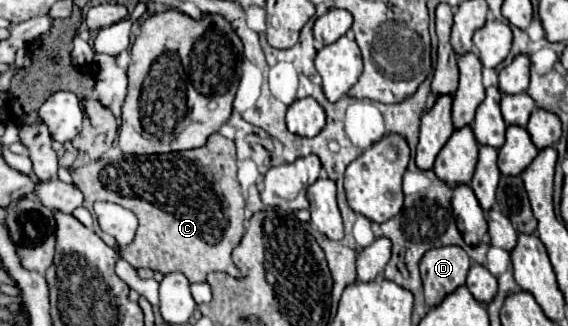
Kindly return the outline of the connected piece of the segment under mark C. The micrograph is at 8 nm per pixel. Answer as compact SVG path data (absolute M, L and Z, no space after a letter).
M212 134L200 148L180 150L152 156L116 156L112 160L90 162L72 170L74 186L84 194L84 208L92 212L96 200L116 202L130 208L138 218L138 232L130 246L120 250L122 258L132 268L150 268L162 274L184 272L190 282L204 282L210 272L226 272L234 278L244 274L232 262L232 250L244 234L244 196L236 178L236 148L234 142L222 134Z

